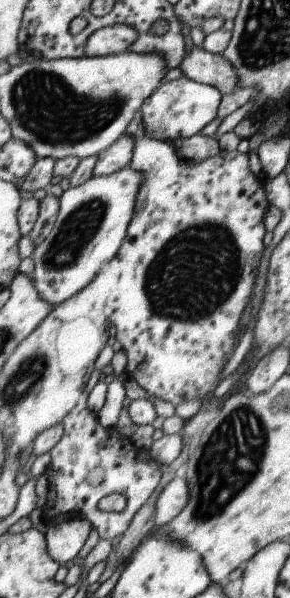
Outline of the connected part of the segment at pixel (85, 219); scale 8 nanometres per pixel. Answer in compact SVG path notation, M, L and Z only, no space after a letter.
M125 166L107 175L92 175L87 181L62 191L55 223L43 241L34 247L30 255L34 265L30 275L31 280L39 297L48 301L52 305L52 309L58 303L69 299L80 289L83 289L97 275L103 265L115 257L131 221L141 182L142 173Z

